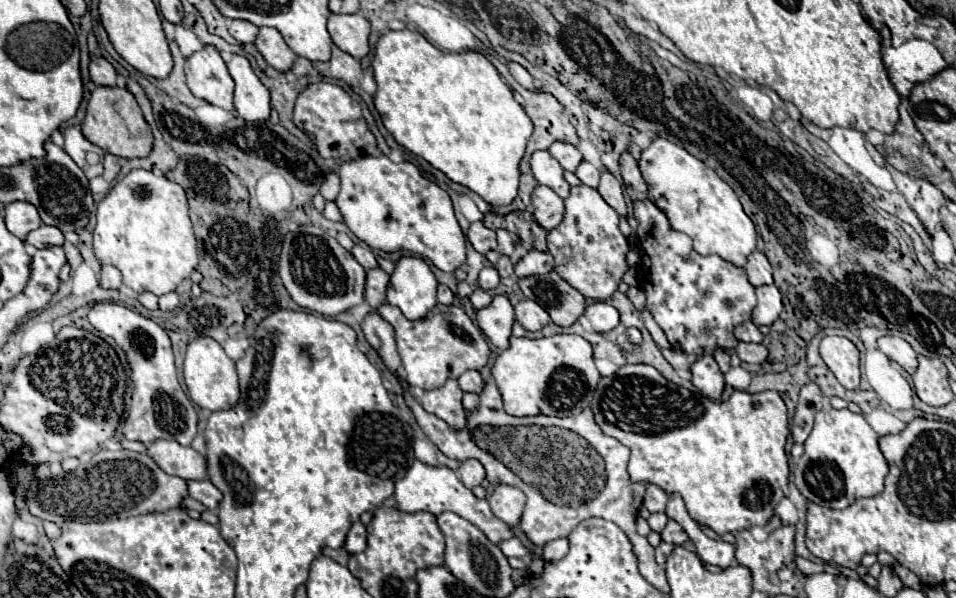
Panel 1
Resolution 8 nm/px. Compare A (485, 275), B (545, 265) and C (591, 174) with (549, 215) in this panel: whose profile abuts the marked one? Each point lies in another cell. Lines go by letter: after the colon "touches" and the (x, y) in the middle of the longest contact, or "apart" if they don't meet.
A: apart
B: apart
C: apart

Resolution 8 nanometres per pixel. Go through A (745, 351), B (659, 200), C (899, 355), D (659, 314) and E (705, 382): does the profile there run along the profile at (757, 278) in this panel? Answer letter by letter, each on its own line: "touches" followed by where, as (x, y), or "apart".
A: apart
B: touches (748, 255)
C: apart
D: touches (748, 278)
E: apart

